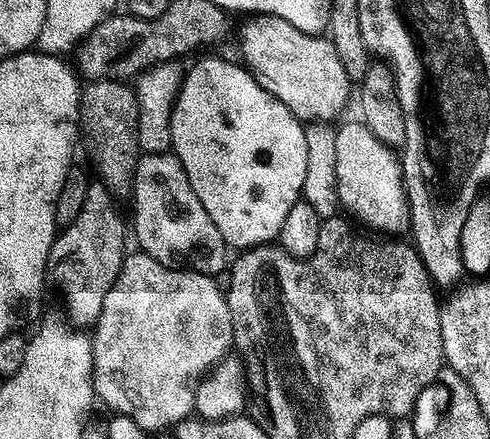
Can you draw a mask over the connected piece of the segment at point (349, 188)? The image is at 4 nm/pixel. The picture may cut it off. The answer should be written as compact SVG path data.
M361 121L346 123L342 128L339 126L334 136L339 204L345 210L347 207L348 210L354 211L353 218L363 219L358 221L367 228L390 237L401 236L410 222L410 210L406 204L406 186L402 183L402 164L399 156L383 147Z

